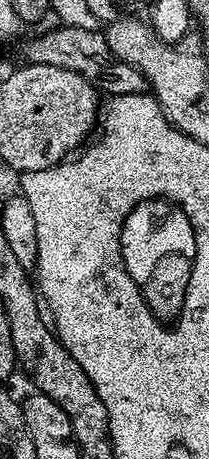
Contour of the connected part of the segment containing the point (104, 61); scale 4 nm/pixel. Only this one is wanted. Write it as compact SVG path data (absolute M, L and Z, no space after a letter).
M57 25L54 31L45 31L25 51L25 59L39 65L55 65L59 69L71 69L71 73L79 73L88 83L92 83L98 92L106 96L140 95L146 90L145 74L131 63L117 59L115 53L107 45L104 34L100 30L79 29Z

